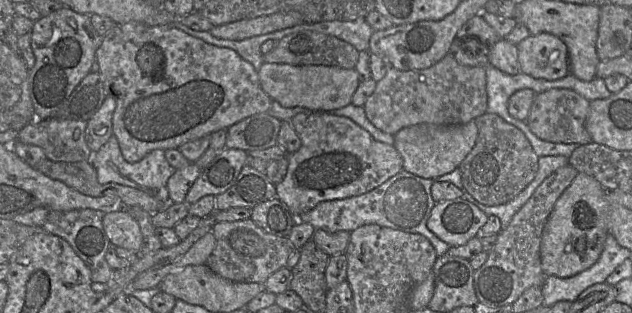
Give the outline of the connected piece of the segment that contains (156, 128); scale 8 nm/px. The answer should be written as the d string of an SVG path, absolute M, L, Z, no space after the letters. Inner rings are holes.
M140 22L115 23L111 30L102 37L102 43L96 50L96 62L106 95L116 101L116 108L112 118L113 133L118 140L124 159L129 163L140 161L153 150L176 149L186 142L210 136L212 133L222 129L228 129L255 114L268 113L272 103L272 99L263 91L260 85L258 71L237 52L230 48L209 44L171 25L150 26Z

